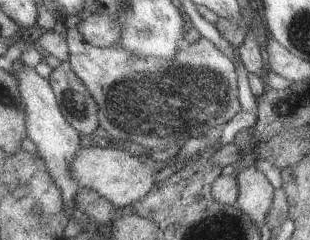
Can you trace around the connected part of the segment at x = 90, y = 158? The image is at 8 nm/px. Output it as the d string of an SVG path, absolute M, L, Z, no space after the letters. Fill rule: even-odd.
M81 146L73 160L69 162L69 176L73 182L77 182L79 190L89 188L97 192L99 196L105 196L111 200L121 212L129 210L137 200L145 198L157 184L155 184L155 170L147 166L137 156L131 156L129 152L115 150L109 146L97 148L97 146Z

